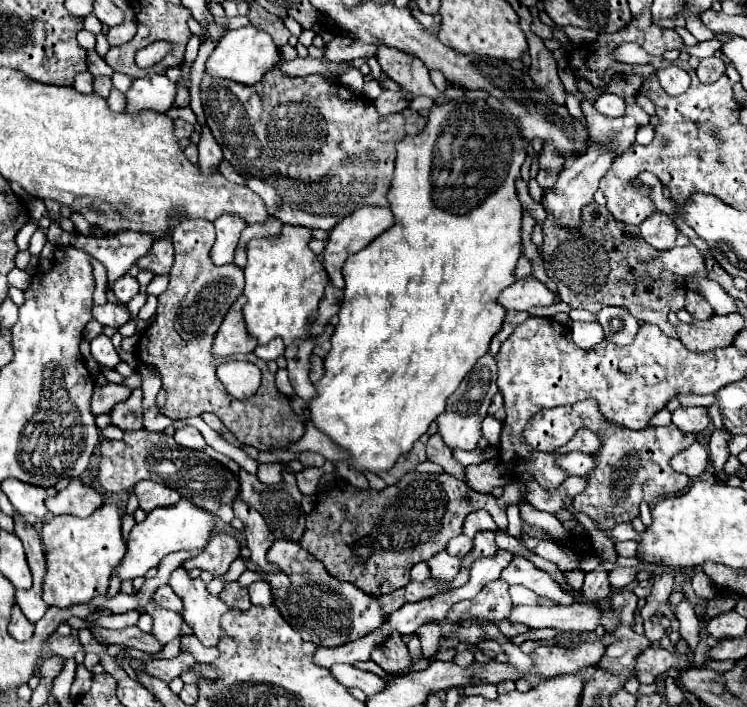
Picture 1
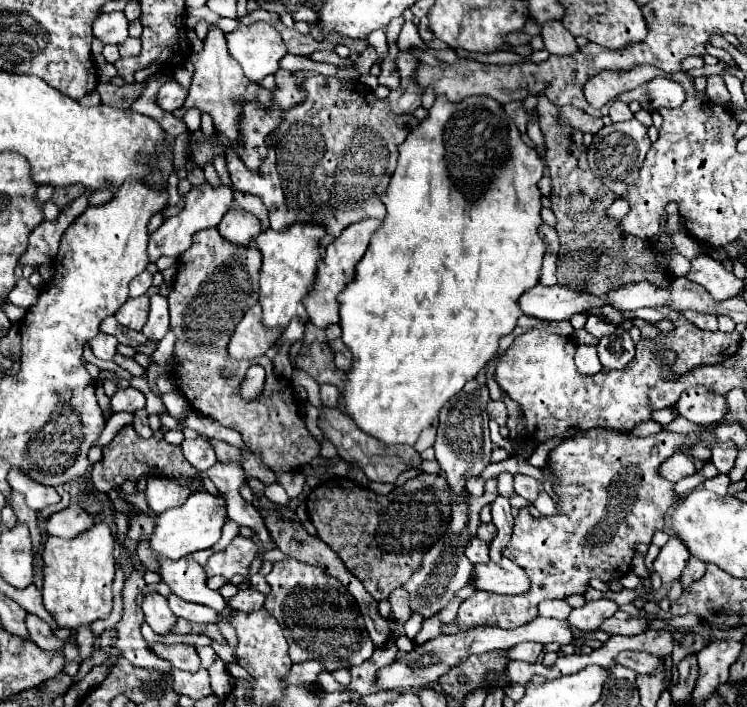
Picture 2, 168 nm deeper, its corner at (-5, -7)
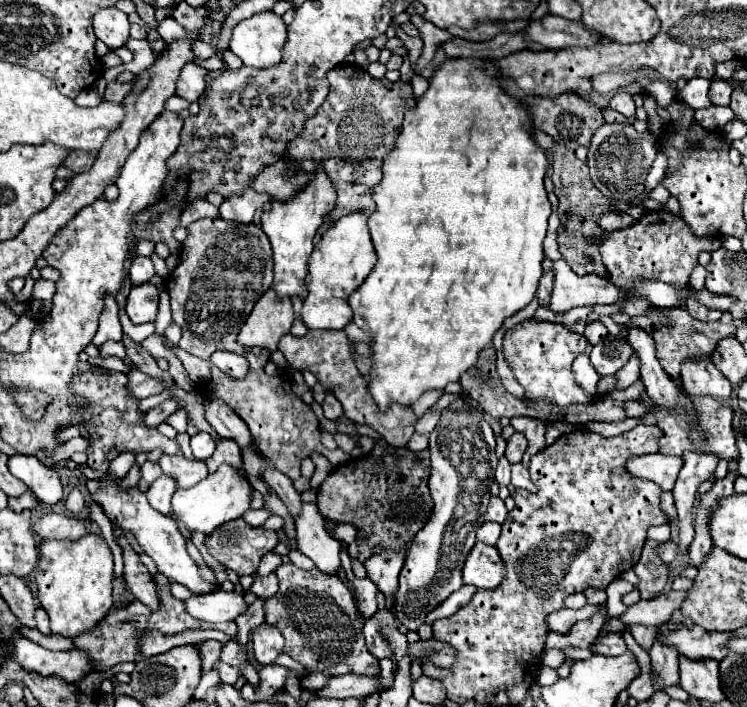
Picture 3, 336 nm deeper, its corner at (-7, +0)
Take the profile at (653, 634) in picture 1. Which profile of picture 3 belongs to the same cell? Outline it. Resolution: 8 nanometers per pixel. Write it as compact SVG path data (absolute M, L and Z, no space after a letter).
M681 626L679 630L665 630L663 634L659 634L659 638L671 644L685 658L723 660L723 656L727 654L723 646L731 638L731 632L707 632L701 626Z

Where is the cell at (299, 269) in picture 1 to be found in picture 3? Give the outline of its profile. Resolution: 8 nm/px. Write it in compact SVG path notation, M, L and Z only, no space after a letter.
M317 168L317 174L313 182L309 182L307 190L299 194L299 198L291 198L291 202L273 202L273 210L265 212L261 216L261 228L267 234L271 248L273 248L273 290L277 292L277 298L283 296L299 296L305 300L305 276L307 276L307 260L313 252L313 236L317 234L317 228L323 224L323 218L333 210L335 206L335 190L327 178L327 174Z

